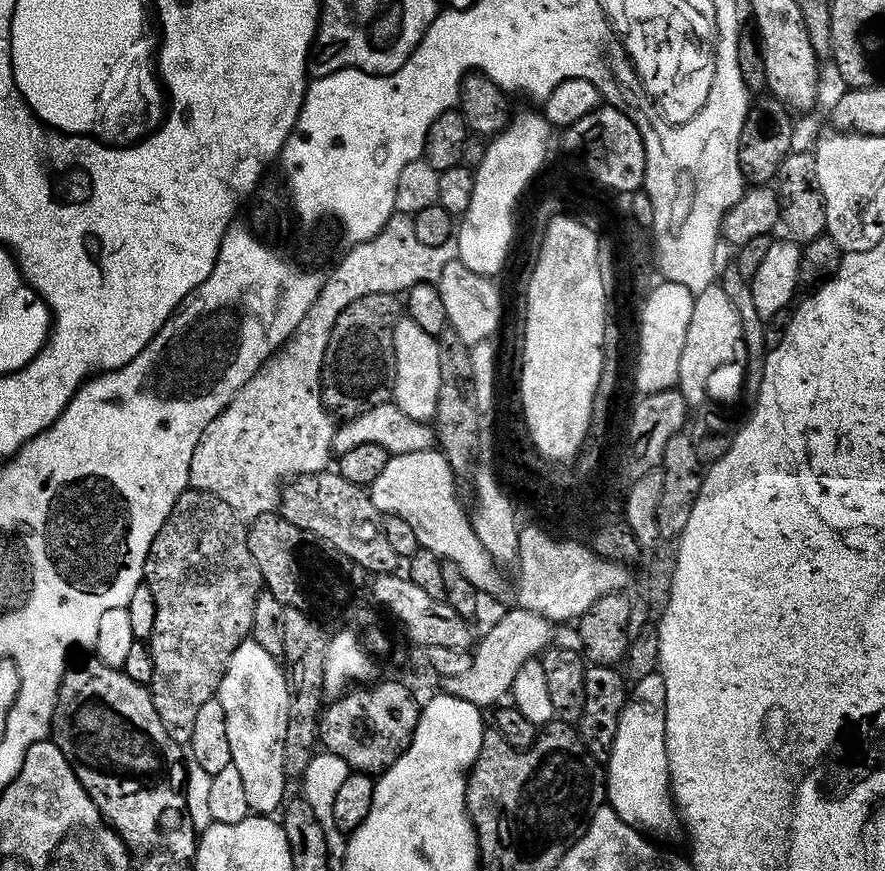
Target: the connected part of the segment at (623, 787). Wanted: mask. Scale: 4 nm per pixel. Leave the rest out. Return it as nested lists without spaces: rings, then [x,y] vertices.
[[[654,671],[631,685],[628,700],[618,718],[618,730],[614,734],[612,750],[606,757],[606,783],[607,803],[622,818],[622,822],[652,838],[672,836],[676,831],[681,831],[682,817],[677,809],[676,799],[672,796],[666,750],[666,682],[660,677],[659,671]]]

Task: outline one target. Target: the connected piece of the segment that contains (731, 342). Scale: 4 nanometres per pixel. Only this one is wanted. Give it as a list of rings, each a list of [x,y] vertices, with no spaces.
[[[713,282],[695,297],[694,314],[690,314],[690,326],[686,326],[686,342],[678,362],[678,390],[692,406],[702,403],[707,396],[712,400],[732,400],[746,383],[747,347],[740,315],[719,283]]]

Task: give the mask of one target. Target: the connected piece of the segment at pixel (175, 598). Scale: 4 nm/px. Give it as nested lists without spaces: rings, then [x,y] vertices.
[[[195,486],[189,487],[172,507],[172,512],[166,518],[162,530],[158,530],[158,534],[150,546],[148,557],[144,563],[143,583],[146,588],[148,584],[152,604],[156,607],[152,612],[152,640],[150,639],[154,658],[154,678],[150,685],[154,710],[158,710],[158,718],[162,718],[162,726],[166,726],[166,734],[170,734],[170,738],[174,738],[176,745],[187,746],[190,742],[190,734],[194,734],[194,718],[198,714],[198,709],[207,700],[213,699],[217,695],[220,679],[224,677],[228,659],[242,641],[249,639],[254,622],[255,602],[264,588],[264,579],[258,570],[258,562],[254,562],[254,554],[250,554],[248,549],[248,530],[245,521],[233,508],[226,506],[226,502],[222,502],[222,498],[218,498],[215,492],[200,492]]]

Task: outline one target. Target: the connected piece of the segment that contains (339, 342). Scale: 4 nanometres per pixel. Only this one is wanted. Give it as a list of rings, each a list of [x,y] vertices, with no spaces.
[[[342,328],[330,331],[324,365],[320,375],[320,397],[325,408],[336,418],[351,418],[379,404],[389,403],[394,396],[394,382],[386,382],[386,358],[380,358],[376,338],[370,338],[372,328],[362,328],[344,336]]]

